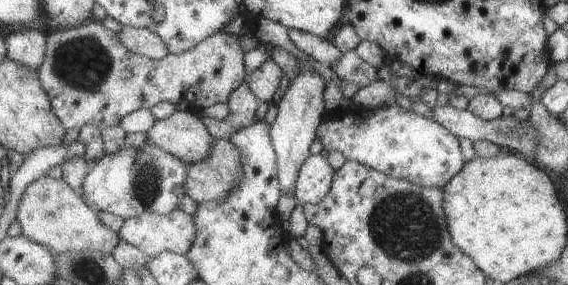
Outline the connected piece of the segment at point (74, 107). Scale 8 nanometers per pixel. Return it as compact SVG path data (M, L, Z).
M96 18L93 21L84 26L51 30L48 33L46 58L40 68L40 78L42 86L49 94L54 114L64 122L67 131L84 128L86 125L98 126L100 130L120 126L127 114L152 108L160 102L172 102L176 105L186 100L193 110L200 112L220 103L228 103L230 94L246 80L248 70L244 66L245 52L240 46L240 36L234 33L216 33L184 54L169 53L162 60L154 60L128 50L120 42L117 32L109 30Z

